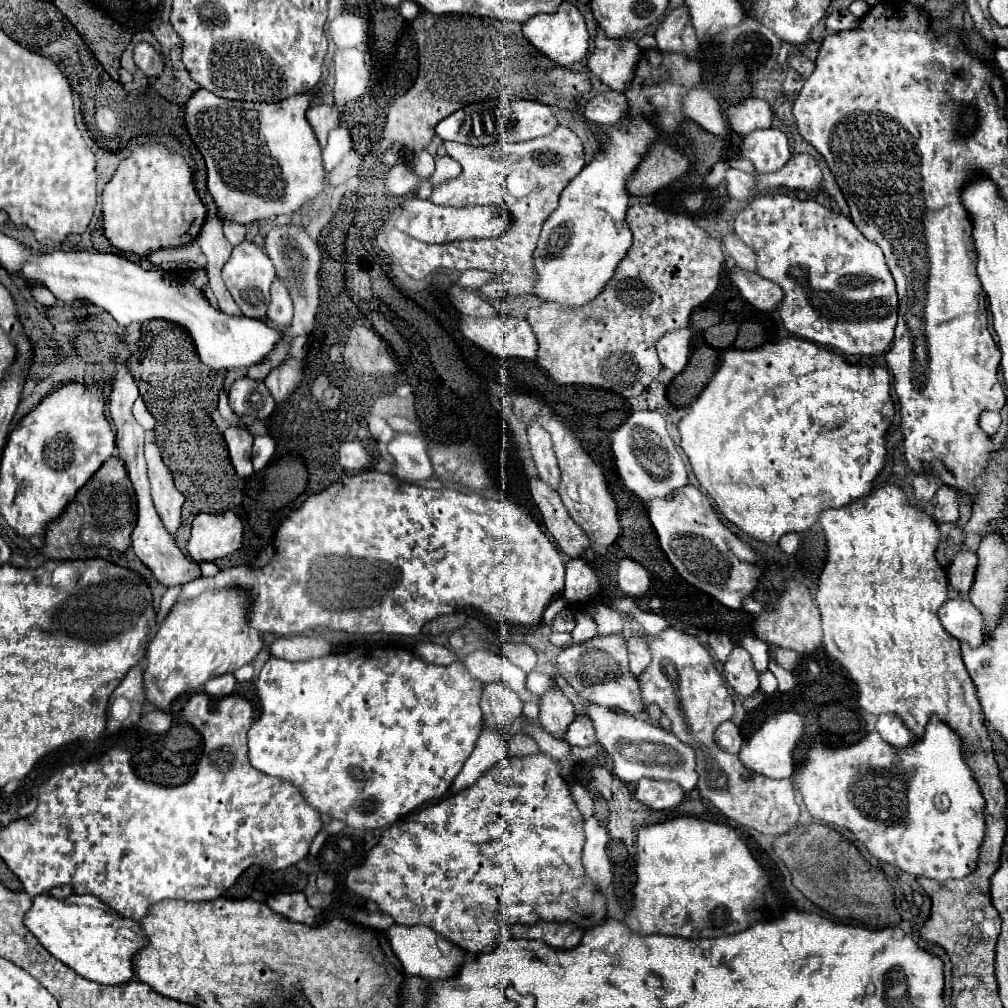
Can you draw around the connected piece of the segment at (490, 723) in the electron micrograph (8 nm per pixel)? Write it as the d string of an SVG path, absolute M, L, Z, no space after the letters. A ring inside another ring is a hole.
M490 683L484 685L480 705L484 729L498 729L502 735L502 743L508 745L512 737L512 723L522 715L522 701L518 699L518 695L502 683Z

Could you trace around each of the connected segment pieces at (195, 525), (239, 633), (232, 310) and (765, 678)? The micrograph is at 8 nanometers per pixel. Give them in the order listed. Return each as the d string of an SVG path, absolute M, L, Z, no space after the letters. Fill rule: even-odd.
M198 513L192 521L188 553L196 562L213 561L218 555L232 555L244 549L242 523L232 513Z
M216 589L204 591L196 599L180 601L172 607L168 617L162 621L158 633L152 637L146 649L146 669L144 669L144 695L146 701L152 703L156 709L168 709L170 703L188 691L200 689L208 679L234 673L238 667L250 663L256 653L262 649L262 639L256 629L248 627L248 597L242 591L234 589Z
M216 217L208 219L202 233L198 235L196 243L200 245L202 253L208 259L208 265L206 265L208 287L212 289L212 293L214 293L214 297L218 301L218 307L222 311L230 313L230 315L242 315L238 305L234 303L232 295L226 291L226 285L222 283L222 277L220 277L222 265L228 261L228 257L232 253L232 245L228 243L228 239L222 233L222 221L216 219Z
M770 671L760 673L758 679L760 679L760 687L758 687L758 689L760 689L764 695L772 695L772 693L778 689L778 681L776 681L776 677L774 677Z

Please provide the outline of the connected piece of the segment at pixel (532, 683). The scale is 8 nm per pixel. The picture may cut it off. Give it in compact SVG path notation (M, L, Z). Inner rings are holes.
M532 671L528 675L528 681L526 681L528 689L534 693L534 695L544 695L546 691L550 691L552 687L556 687L556 679L552 675L544 675L544 673L538 673L538 671Z

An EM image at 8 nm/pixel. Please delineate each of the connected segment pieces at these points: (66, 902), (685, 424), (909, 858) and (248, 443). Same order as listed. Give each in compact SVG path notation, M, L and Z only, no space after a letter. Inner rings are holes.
M42 893L34 897L34 905L26 915L26 927L56 959L74 969L78 975L100 985L122 985L132 981L132 959L148 945L146 933L138 921L116 915L112 907L94 895L54 899Z
M786 337L776 343L766 343L756 349L726 349L722 355L722 363L698 399L692 403L690 413L680 421L680 435L682 435L682 449L690 459L692 471L698 477L702 489L716 501L722 515L736 525L742 533L764 541L764 543L778 543L778 539L786 533L802 533L808 531L818 513L832 507L842 507L862 495L872 491L874 479L886 465L886 433L894 417L894 403L890 397L890 375L884 367L866 367L866 365L852 365L840 353L828 351L822 345L810 343L808 339L800 337Z
M932 719L926 727L926 733L920 741L914 741L908 749L902 749L902 751L896 751L894 747L890 747L888 743L882 741L882 737L874 731L870 735L866 735L862 741L858 741L856 745L850 745L850 747L842 747L842 749L832 749L832 747L826 747L822 745L820 741L812 747L812 751L808 753L808 761L806 765L802 765L798 769L798 773L794 775L794 781L800 789L800 793L804 795L804 803L808 807L808 811L822 819L824 823L834 823L838 827L846 827L854 833L854 837L880 861L884 863L890 863L902 871L908 871L916 877L928 877L928 879L934 879L934 881L940 881L944 883L946 879L962 879L966 877L968 873L972 873L976 869L976 861L978 861L978 847L984 839L984 797L978 789L978 783L974 781L972 777L972 771L970 767L964 763L962 759L962 743L960 743L960 737L950 729L946 727L946 723L938 721L938 719Z
M228 427L224 431L224 441L226 441L226 447L228 447L228 455L230 455L230 461L236 469L236 475L238 477L248 477L252 475L252 435L248 429L242 429L242 427Z

